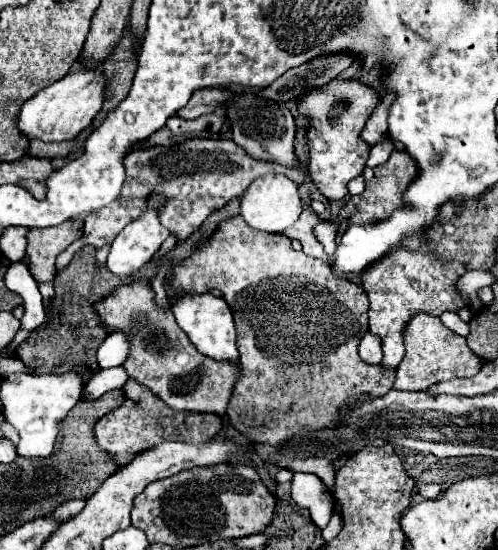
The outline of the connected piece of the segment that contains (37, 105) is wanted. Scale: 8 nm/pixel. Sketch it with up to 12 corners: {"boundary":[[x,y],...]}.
{"boundary":[[73,69],[21,105],[25,139],[79,137],[101,111],[99,69]]}

